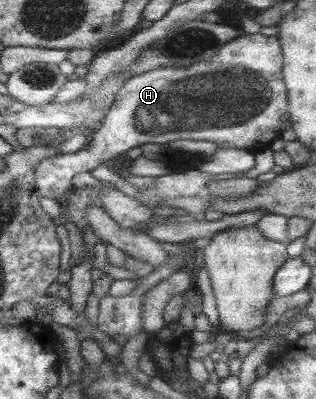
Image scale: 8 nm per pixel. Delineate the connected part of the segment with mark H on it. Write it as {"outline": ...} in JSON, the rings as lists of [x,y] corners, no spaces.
{"outline":[[[259,32],[254,34],[241,34],[235,39],[224,43],[216,52],[211,54],[207,60],[193,63],[187,68],[158,68],[145,72],[143,74],[132,76],[131,78],[125,80],[122,86],[116,91],[114,100],[112,104],[105,112],[99,127],[96,130],[90,131],[88,133],[87,140],[84,146],[77,152],[60,154],[51,156],[41,161],[38,161],[34,167],[34,188],[39,196],[44,197],[43,199],[56,199],[56,196],[61,195],[63,192],[67,191],[71,187],[71,178],[73,175],[79,172],[90,172],[92,169],[98,165],[104,165],[105,163],[111,163],[115,158],[122,156],[128,149],[132,147],[137,147],[143,145],[143,143],[169,143],[169,141],[175,141],[175,139],[191,139],[191,141],[211,141],[217,145],[217,147],[234,147],[239,149],[245,149],[249,151],[257,151],[268,147],[271,140],[284,136],[288,133],[288,120],[283,122],[281,120],[281,115],[286,113],[287,109],[287,96],[286,89],[282,80],[281,69],[282,69],[282,51],[280,48],[280,43],[275,36],[264,36]]]}

